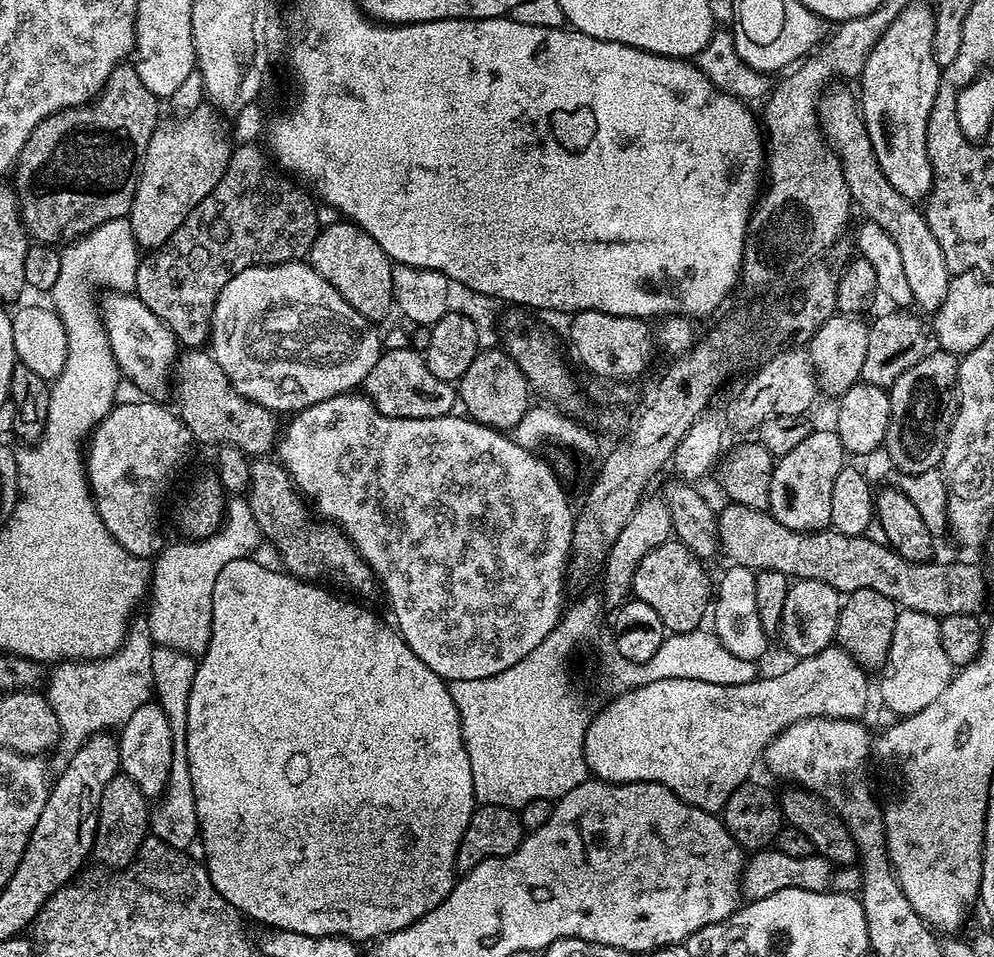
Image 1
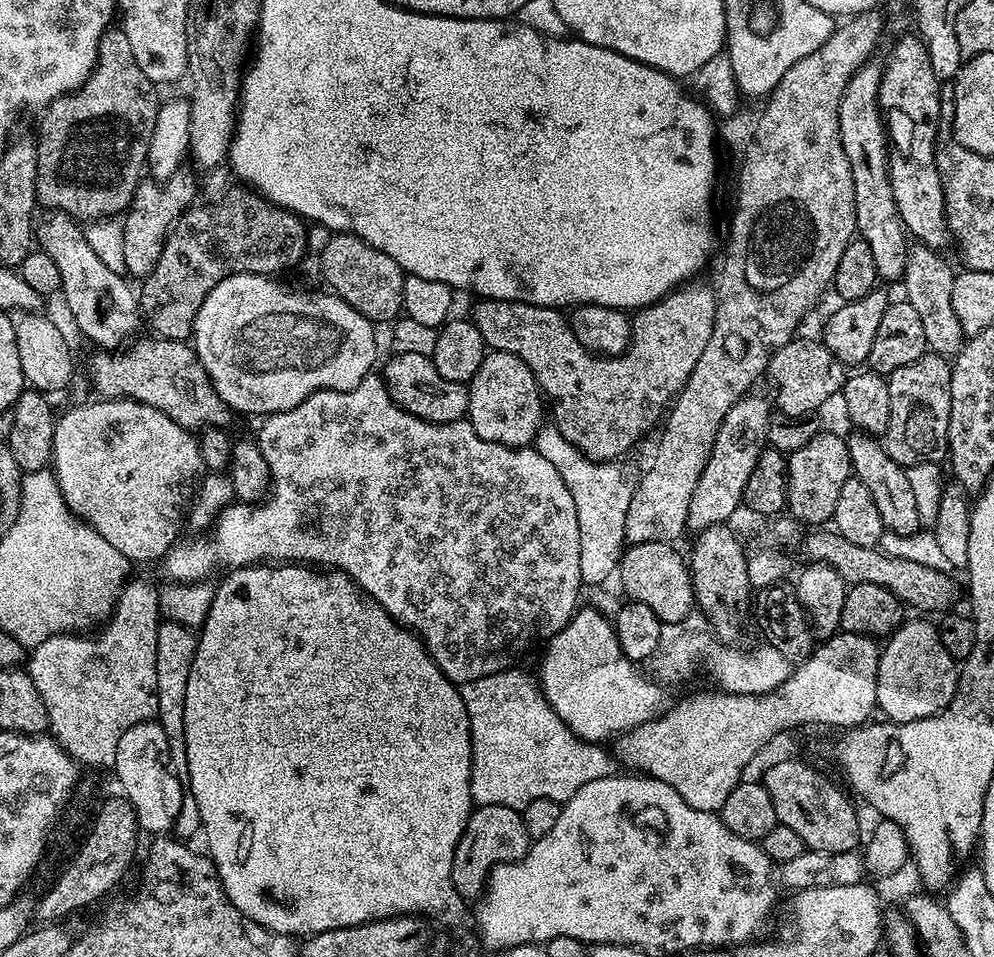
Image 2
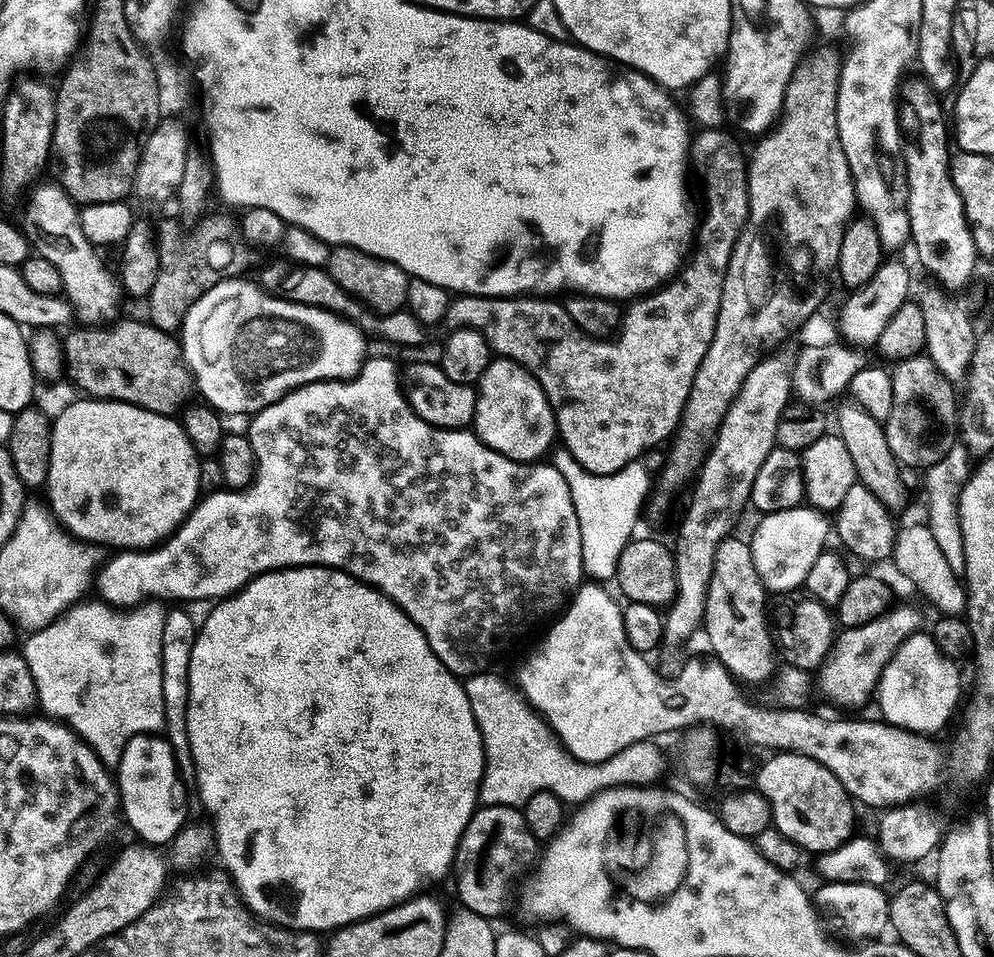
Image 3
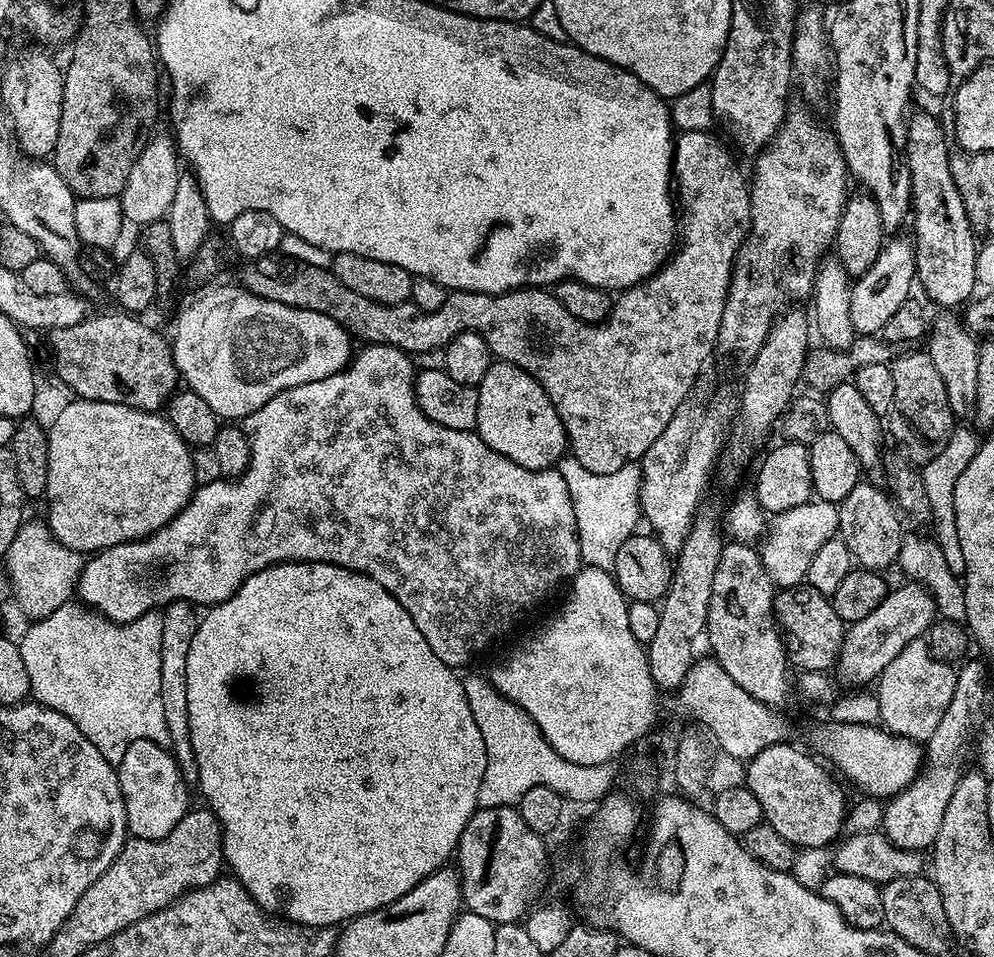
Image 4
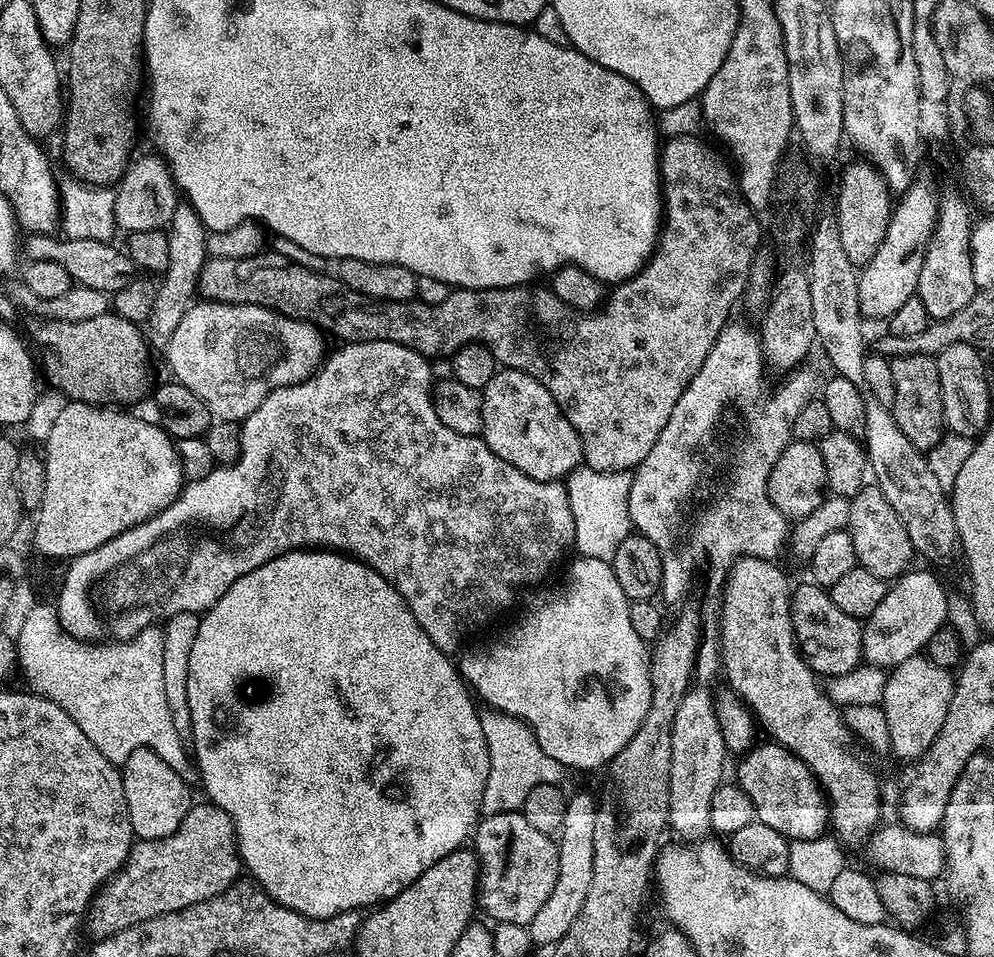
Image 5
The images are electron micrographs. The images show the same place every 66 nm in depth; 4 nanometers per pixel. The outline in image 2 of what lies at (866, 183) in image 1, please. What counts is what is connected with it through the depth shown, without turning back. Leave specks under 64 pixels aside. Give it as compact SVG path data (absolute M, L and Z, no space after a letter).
M923 242L913 243L909 247L906 270L902 277L902 285L904 284L902 296L921 316L929 349L938 356L952 358L964 347L966 335L963 328L959 326L953 307L954 269L952 270L951 266L940 256L943 255L937 249L930 248Z

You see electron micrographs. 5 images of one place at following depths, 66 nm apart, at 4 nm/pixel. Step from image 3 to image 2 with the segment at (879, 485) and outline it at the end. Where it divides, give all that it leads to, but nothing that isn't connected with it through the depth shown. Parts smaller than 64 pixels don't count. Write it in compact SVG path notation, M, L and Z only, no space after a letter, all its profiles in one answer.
M852 434L847 437L850 450L850 462L855 479L870 490L874 498L874 506L878 506L878 514L882 518L885 529L897 532L898 535L912 535L921 531L922 525L918 514L918 498L914 498L914 490L910 487L907 471L890 458L883 443L875 436L867 434Z

